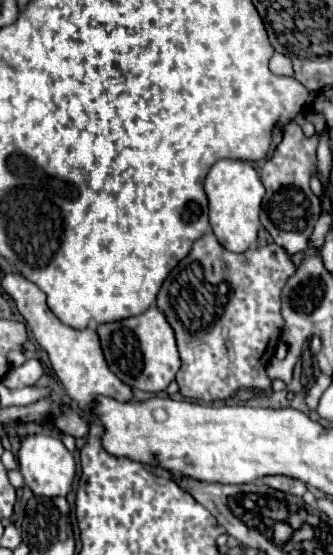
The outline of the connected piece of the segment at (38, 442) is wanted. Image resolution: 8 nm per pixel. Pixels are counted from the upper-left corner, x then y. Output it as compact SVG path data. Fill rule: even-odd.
M37 432L21 438L17 460L19 460L21 474L25 478L25 484L33 490L33 494L53 498L53 496L67 496L67 492L71 490L71 484L75 478L75 460L73 460L73 454L63 446L63 442L53 438L53 434Z

